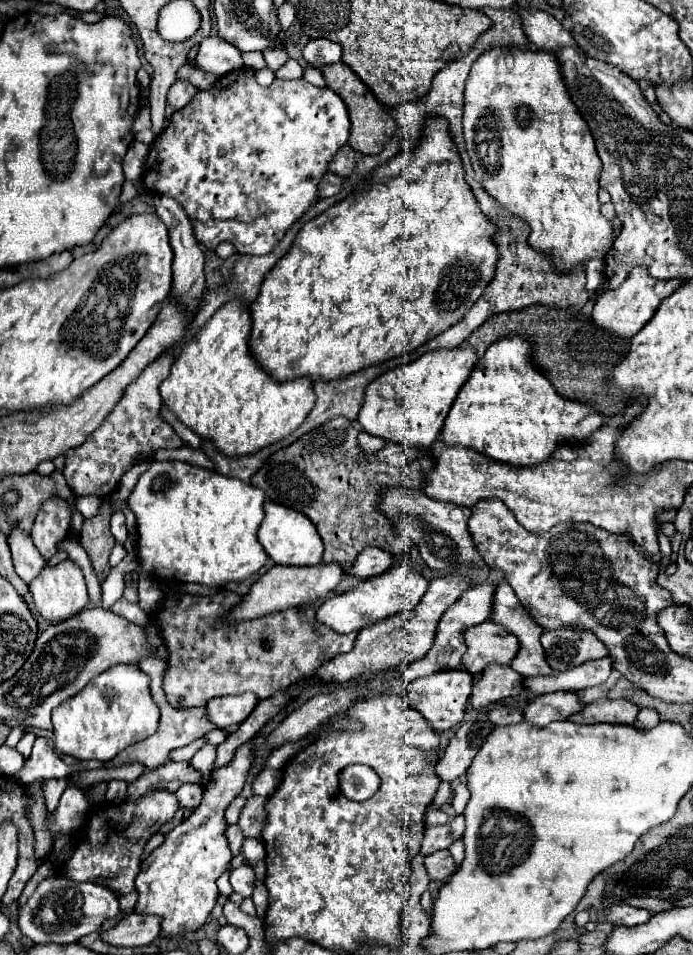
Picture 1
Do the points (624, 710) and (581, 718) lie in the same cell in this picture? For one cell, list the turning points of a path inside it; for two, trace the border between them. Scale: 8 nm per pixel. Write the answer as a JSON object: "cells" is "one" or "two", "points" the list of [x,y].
{"cells":"one","points":[[600,713]]}

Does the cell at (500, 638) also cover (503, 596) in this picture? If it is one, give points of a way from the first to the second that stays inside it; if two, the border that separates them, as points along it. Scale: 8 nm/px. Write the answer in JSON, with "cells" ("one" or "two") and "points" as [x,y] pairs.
{"cells":"two","points":[[489,620],[501,625],[508,633],[514,634],[514,637],[518,640],[519,649],[510,666]]}

